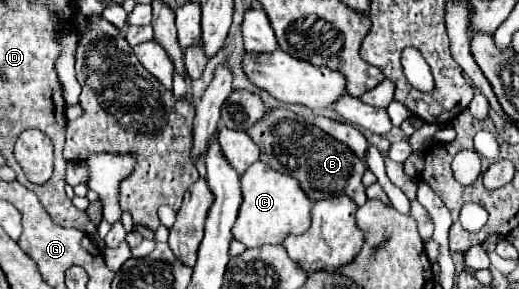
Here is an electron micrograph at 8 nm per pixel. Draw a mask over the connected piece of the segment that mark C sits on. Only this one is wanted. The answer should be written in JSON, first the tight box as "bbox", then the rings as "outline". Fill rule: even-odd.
{"bbox":[233,161,313,247],"outline":[[[261,161],[247,167],[241,177],[243,203],[233,225],[233,237],[247,247],[261,247],[265,243],[283,243],[287,235],[299,235],[311,225],[313,201],[299,187],[299,181],[287,173],[279,173]]]}

